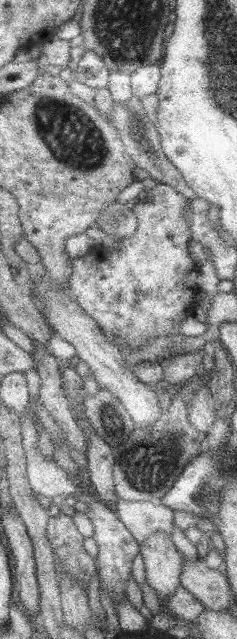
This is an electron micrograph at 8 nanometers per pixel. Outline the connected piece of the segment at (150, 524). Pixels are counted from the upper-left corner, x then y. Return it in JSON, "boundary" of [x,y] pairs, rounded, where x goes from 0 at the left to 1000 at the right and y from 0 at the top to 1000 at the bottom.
{"boundary":[[[506,779],[489,793],[494,808],[595,854],[662,831],[730,834],[743,800],[684,784],[570,786]]]}

